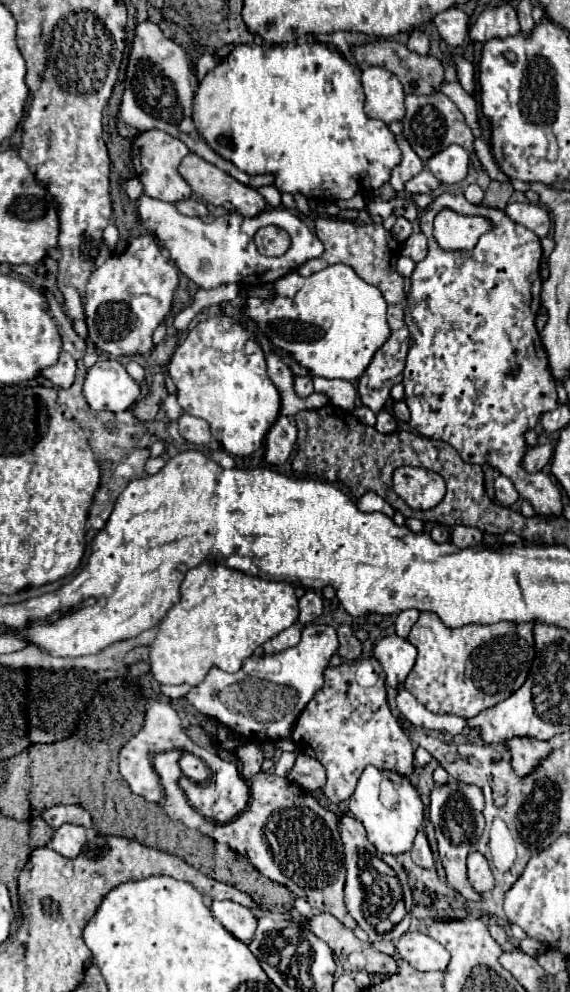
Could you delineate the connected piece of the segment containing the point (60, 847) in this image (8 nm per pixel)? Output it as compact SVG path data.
M62 824L54 832L48 846L52 850L56 850L64 858L76 858L80 854L80 850L82 850L84 842L86 842L86 828L74 826L74 824Z

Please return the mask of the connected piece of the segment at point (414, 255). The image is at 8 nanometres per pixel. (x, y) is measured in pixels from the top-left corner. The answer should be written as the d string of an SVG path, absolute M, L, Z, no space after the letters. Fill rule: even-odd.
M416 230L406 242L402 242L402 254L412 258L414 262L420 262L422 258L426 258L426 252L428 252L426 236L420 230Z

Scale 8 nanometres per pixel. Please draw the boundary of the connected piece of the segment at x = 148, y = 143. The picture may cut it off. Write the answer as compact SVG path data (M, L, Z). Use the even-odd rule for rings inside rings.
M148 130L138 134L138 138L132 144L132 164L136 168L138 180L144 186L144 192L152 198L160 198L164 202L180 202L192 196L192 190L188 182L178 174L178 164L190 150L186 144L162 130Z

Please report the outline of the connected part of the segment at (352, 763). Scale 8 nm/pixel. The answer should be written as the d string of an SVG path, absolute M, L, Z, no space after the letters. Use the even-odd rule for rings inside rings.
M340 664L336 668L328 666L324 670L322 690L318 690L318 694L314 694L314 698L306 704L306 710L302 710L302 714L298 716L298 722L292 728L292 740L298 746L298 750L310 754L324 766L326 776L328 776L328 780L324 784L324 794L334 804L348 800L352 796L356 782L366 766L376 766L380 770L392 770L392 772L398 772L400 776L408 776L408 778L414 774L414 748L410 744L410 738L402 730L400 722L390 712L390 706L386 700L386 684L384 684L386 676L384 676L382 668L378 668L380 680L372 688L358 686L358 682L354 678L356 668L358 668L358 664Z

